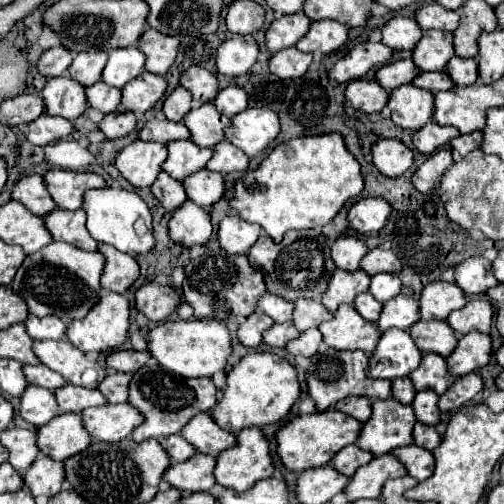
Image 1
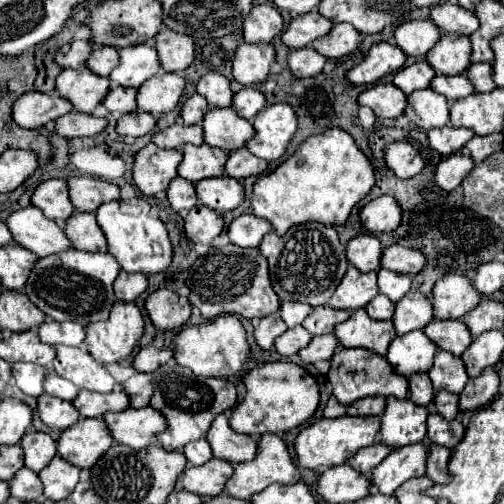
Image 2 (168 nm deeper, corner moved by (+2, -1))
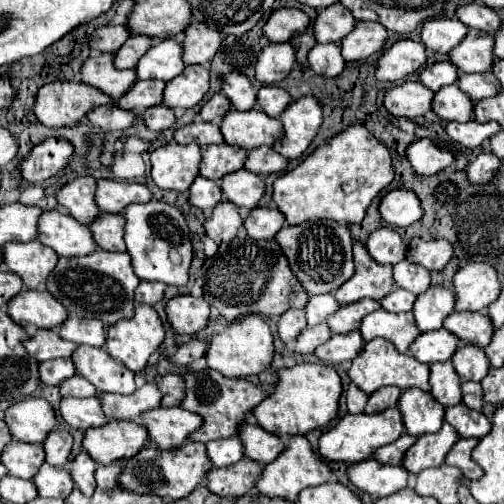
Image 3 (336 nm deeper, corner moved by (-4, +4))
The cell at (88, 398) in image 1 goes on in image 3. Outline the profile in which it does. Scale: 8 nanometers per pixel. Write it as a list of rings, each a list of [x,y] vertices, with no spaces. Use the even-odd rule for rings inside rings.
[[[145,383],[131,395],[117,395],[117,393],[107,393],[99,395],[103,403],[103,411],[107,413],[109,419],[125,419],[131,421],[139,417],[145,411],[161,407],[161,397],[157,391],[155,383]]]

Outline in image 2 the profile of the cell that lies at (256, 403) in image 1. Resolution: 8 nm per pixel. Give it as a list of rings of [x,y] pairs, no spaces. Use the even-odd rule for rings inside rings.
[[[267,362],[249,370],[243,378],[245,398],[241,398],[231,416],[229,426],[241,434],[259,438],[265,432],[283,434],[309,420],[319,404],[319,388],[307,368],[293,362]]]

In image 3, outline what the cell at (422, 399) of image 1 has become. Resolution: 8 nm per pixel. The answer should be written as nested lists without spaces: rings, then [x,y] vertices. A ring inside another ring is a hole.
[[[463,381],[463,403],[477,411],[483,409],[483,387],[475,381]]]

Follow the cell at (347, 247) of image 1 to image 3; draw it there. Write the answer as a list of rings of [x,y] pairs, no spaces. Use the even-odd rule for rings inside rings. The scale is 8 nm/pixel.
[[[381,227],[373,231],[367,239],[367,251],[377,263],[389,263],[395,265],[405,259],[407,255],[407,243],[401,239],[401,235],[389,227]]]

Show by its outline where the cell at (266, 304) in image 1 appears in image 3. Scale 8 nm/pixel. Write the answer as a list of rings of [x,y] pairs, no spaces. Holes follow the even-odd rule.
[[[311,295],[307,307],[305,307],[305,313],[307,313],[307,323],[313,327],[313,325],[319,325],[323,321],[327,321],[327,317],[331,317],[341,305],[337,303],[337,299],[333,295]]]

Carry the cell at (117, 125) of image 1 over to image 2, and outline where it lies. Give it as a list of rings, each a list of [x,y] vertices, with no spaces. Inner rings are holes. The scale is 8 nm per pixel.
[[[137,110],[137,112],[123,114],[117,120],[115,132],[123,138],[139,138],[139,136],[151,132],[153,126],[155,126],[155,118],[143,110]]]

